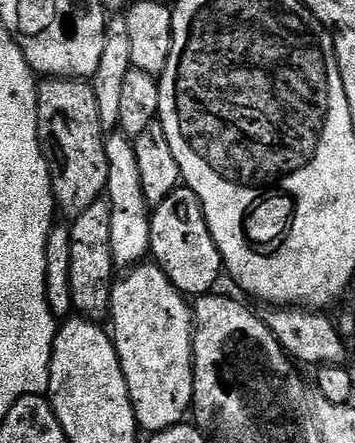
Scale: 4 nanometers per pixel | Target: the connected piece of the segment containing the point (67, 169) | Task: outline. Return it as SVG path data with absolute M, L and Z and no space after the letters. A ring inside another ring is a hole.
M47 76L38 83L39 147L49 164L55 205L68 216L81 213L104 193L109 176L105 160L105 127L97 112L95 87L81 78Z

